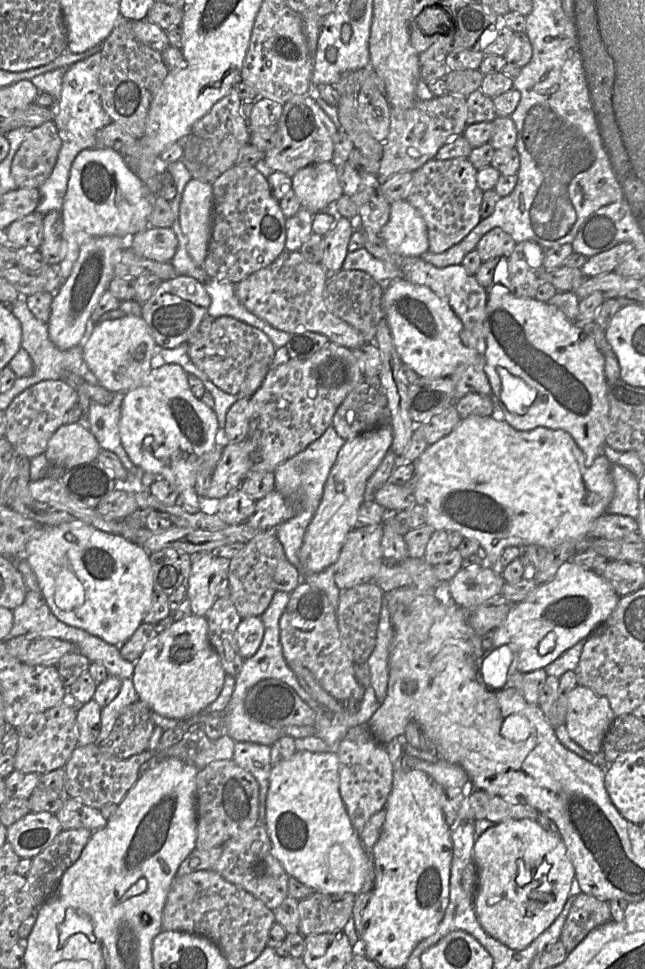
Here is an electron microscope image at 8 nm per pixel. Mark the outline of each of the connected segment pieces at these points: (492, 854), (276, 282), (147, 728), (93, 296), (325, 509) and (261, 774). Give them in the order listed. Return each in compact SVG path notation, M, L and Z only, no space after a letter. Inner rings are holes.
M515 819L495 824L484 831L473 848L477 868L474 908L484 931L512 950L523 950L540 936L561 913L572 888L575 874L566 846L559 834L545 831L535 820Z
M284 250L270 265L250 274L235 284L235 294L247 310L266 321L272 327L289 334L311 331L325 335L330 342L350 350L366 344L364 336L353 326L335 316L326 306L324 291L328 272L321 264L308 262L300 251Z
M139 699L128 705L117 718L109 736L98 742L106 755L127 759L148 749L155 729L151 709Z
M119 236L95 237L81 245L69 277L54 294L51 303L51 314L47 322L48 334L58 349L68 350L80 344L95 306L114 278L118 255L130 248L130 245L131 238Z
M383 425L346 440L329 473L321 502L306 529L299 550L302 574L321 572L337 561L348 533L354 529L359 508L364 501L367 481L390 450L392 442L390 425Z
M235 742L232 760L253 775L259 784L257 825L265 823L266 798L272 768L271 746L253 742Z

